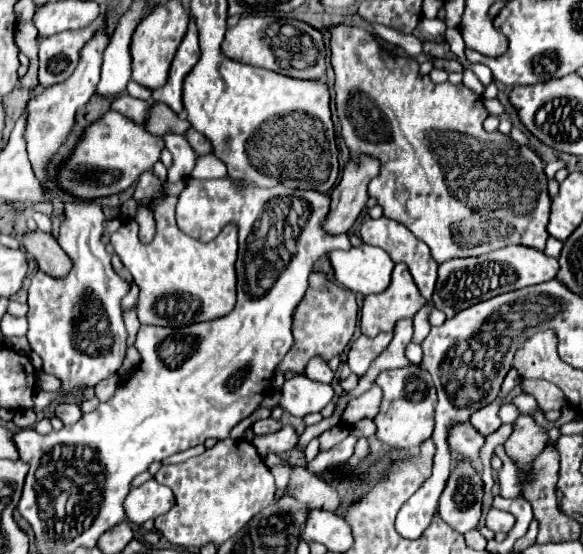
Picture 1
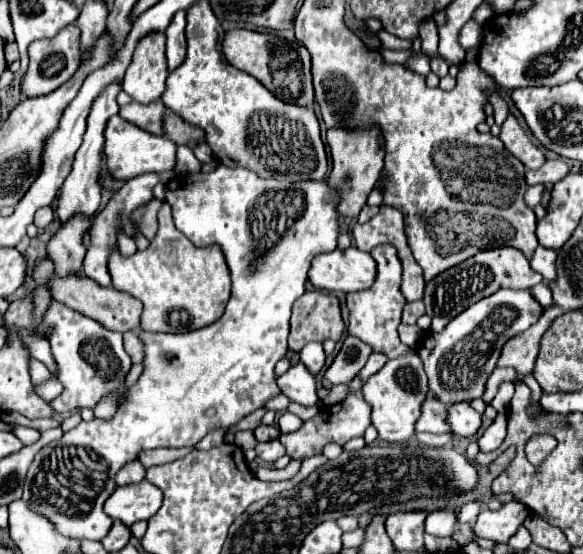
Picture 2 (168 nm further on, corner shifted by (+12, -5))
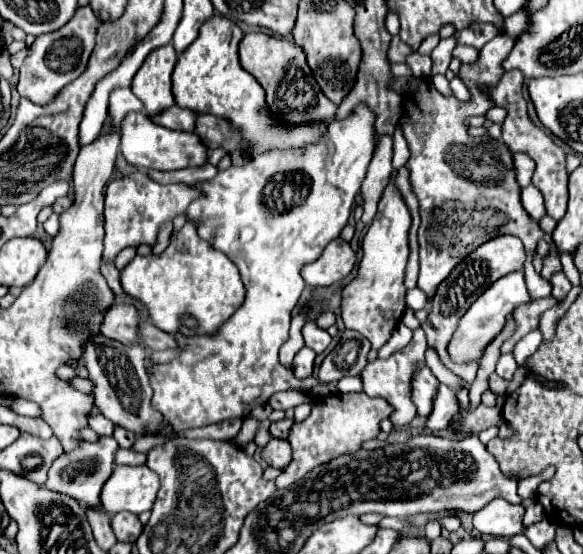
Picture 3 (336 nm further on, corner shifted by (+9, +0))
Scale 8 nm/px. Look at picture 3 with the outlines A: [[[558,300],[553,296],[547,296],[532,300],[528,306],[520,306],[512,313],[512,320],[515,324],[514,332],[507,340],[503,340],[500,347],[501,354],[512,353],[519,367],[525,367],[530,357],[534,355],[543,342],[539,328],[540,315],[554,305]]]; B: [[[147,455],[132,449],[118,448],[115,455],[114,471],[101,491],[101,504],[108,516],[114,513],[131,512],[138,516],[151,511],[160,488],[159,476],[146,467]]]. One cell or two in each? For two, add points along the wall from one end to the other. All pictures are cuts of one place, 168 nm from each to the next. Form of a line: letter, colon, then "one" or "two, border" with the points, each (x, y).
A: two, border (537, 329), (533, 328), (525, 334), (512, 347), (512, 352)
B: two, border (114, 465), (130, 465), (145, 465)

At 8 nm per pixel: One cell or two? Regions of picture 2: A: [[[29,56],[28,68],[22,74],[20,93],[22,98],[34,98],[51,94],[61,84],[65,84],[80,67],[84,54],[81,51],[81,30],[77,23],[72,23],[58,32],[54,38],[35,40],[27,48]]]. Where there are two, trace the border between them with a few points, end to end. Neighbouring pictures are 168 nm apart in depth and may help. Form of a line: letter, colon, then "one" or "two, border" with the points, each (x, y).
A: one

